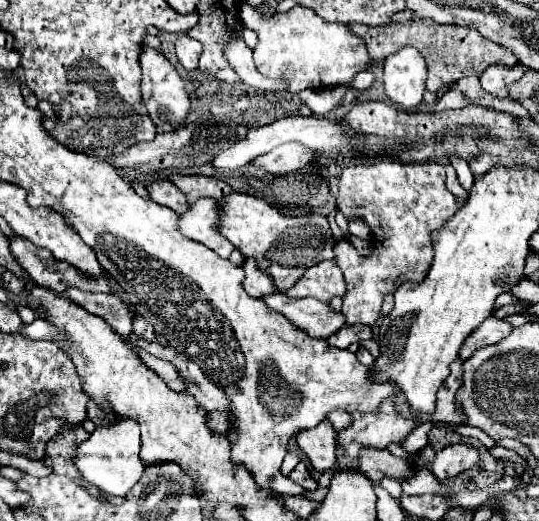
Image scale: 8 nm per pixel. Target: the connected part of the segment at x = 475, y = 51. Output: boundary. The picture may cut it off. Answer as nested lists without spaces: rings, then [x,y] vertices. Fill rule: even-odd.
[[[411,19],[405,25],[403,23],[391,23],[391,25],[383,25],[383,27],[369,27],[369,25],[355,23],[355,25],[351,25],[351,31],[353,31],[353,35],[357,35],[357,37],[361,37],[365,41],[371,61],[381,61],[387,55],[397,53],[403,45],[417,47],[423,53],[425,61],[427,61],[427,67],[429,67],[427,89],[433,91],[433,93],[443,83],[455,83],[457,79],[471,77],[471,75],[481,77],[481,73],[489,65],[501,63],[501,65],[513,67],[517,63],[513,59],[513,55],[505,47],[501,47],[501,45],[497,45],[497,43],[481,37],[473,29],[459,27],[459,25],[445,27],[445,25],[439,25],[439,23],[429,21],[429,19]],[[499,49],[501,49],[501,53],[499,53]]]

